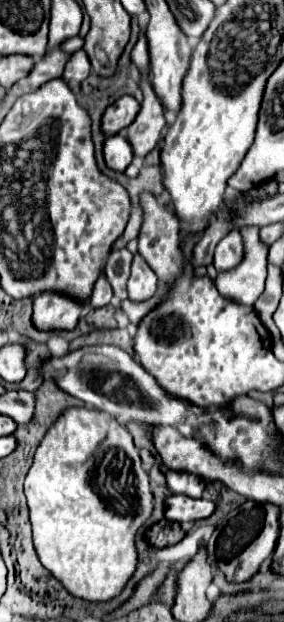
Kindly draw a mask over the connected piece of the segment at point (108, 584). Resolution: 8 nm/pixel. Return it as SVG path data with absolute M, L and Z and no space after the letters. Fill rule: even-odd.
M66 408L36 448L34 462L26 476L24 494L30 508L34 548L46 570L50 570L70 594L84 600L102 602L120 594L136 570L138 554L134 536L152 512L148 472L142 468L132 434L102 410Z

